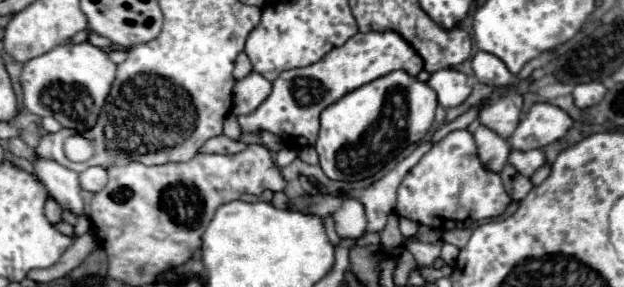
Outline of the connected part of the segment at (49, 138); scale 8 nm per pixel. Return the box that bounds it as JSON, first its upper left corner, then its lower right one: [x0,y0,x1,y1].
[36,127,84,173]

